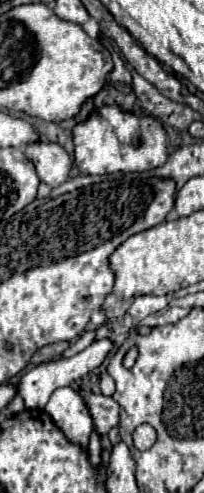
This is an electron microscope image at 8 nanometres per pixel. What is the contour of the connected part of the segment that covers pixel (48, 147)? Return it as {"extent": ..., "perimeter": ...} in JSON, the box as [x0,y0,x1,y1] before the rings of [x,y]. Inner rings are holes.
{"extent":[24,140,72,188],"perimeter":[[[44,140],[36,144],[28,144],[24,148],[24,154],[36,166],[38,178],[46,182],[50,188],[64,184],[66,178],[70,176],[72,158],[68,156],[68,152],[62,146],[54,142]]]}

